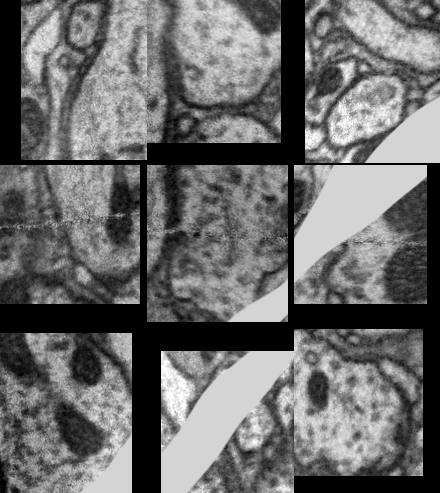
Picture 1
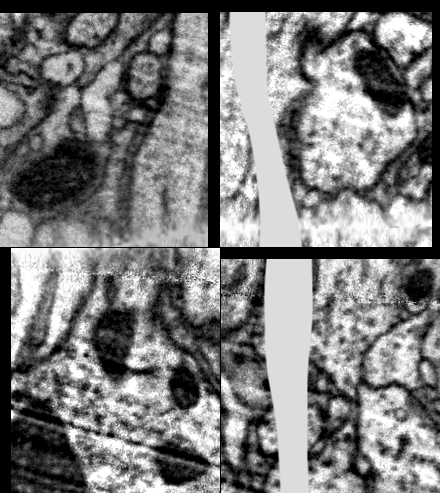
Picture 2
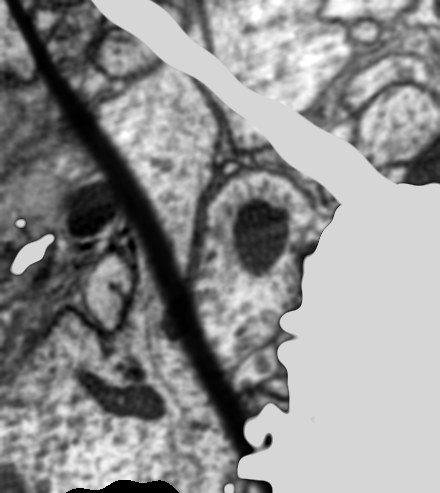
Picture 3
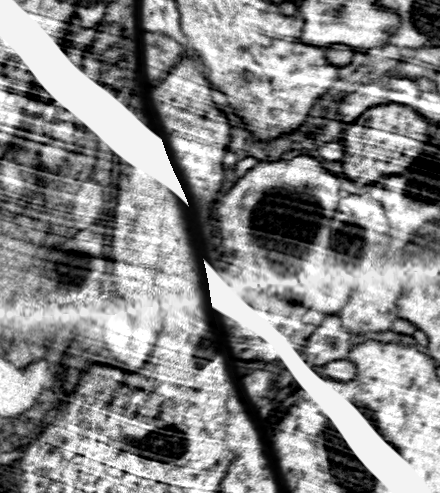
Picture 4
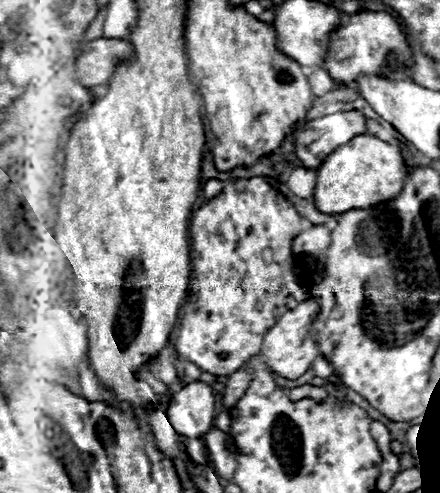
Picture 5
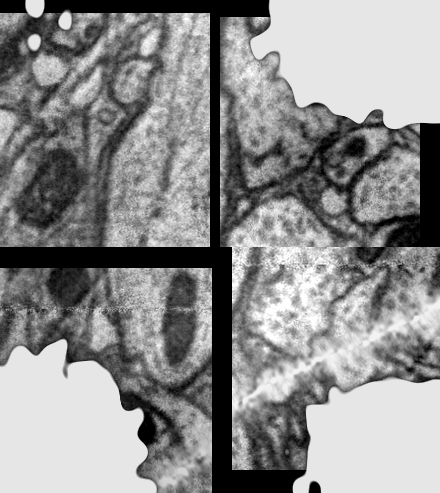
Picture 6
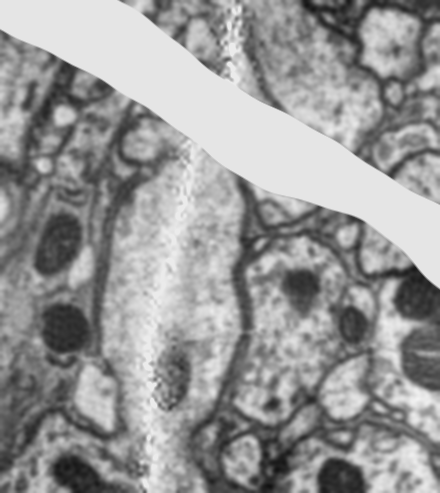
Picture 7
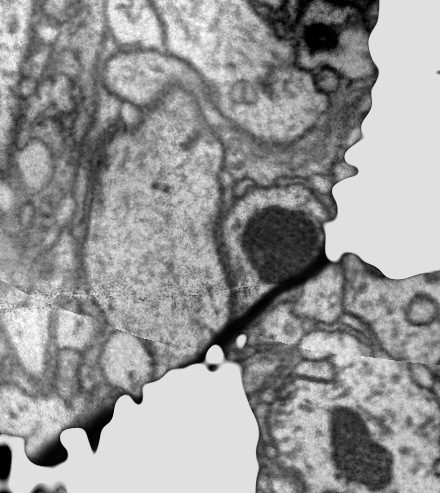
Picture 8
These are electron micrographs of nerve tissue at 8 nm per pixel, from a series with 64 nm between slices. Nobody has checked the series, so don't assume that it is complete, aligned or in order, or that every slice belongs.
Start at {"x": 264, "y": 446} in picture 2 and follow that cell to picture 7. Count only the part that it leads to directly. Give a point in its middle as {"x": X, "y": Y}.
{"x": 241, "y": 463}

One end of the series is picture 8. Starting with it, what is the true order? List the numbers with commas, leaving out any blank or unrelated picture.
8, 4, 3, 7, 5, 6, 1, 2

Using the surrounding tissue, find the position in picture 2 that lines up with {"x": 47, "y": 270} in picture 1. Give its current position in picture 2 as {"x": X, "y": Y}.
{"x": 150, "y": 323}

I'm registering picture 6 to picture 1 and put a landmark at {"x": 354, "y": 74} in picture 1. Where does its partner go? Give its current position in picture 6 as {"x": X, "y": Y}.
{"x": 384, "y": 145}

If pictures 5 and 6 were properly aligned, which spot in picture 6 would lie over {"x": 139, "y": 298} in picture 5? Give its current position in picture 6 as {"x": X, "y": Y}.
{"x": 188, "y": 323}

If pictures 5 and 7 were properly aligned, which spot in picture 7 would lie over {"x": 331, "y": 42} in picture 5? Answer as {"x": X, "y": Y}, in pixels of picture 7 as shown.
{"x": 408, "y": 49}

